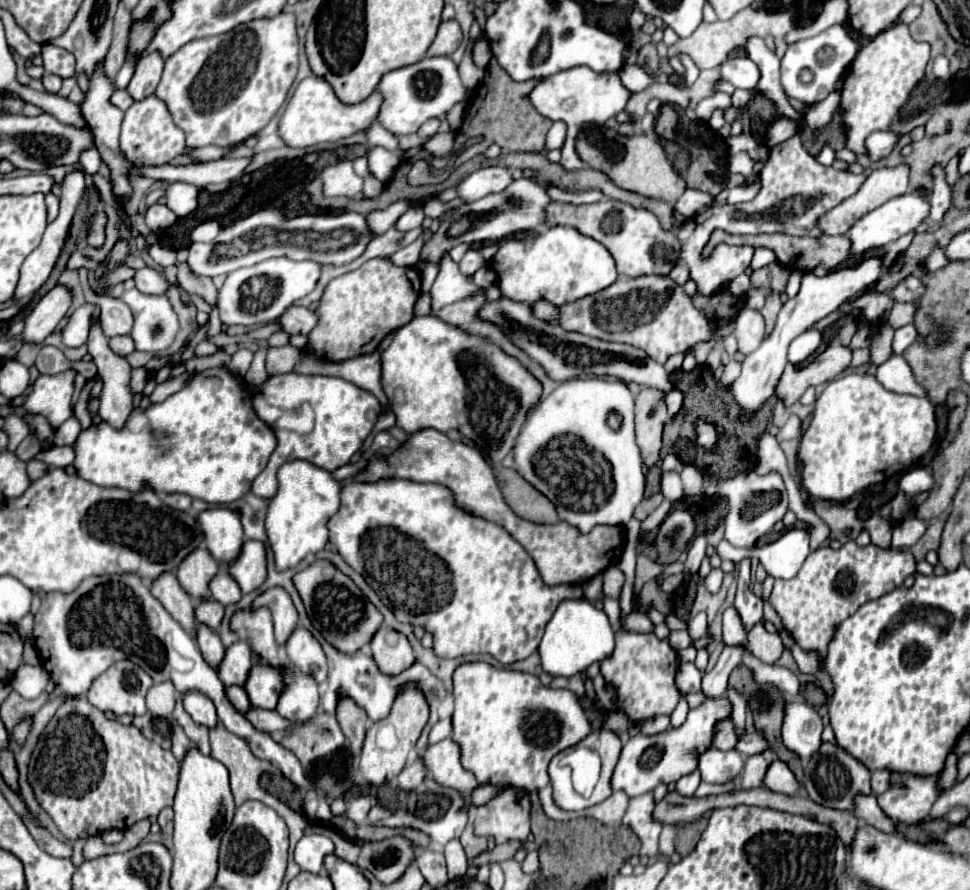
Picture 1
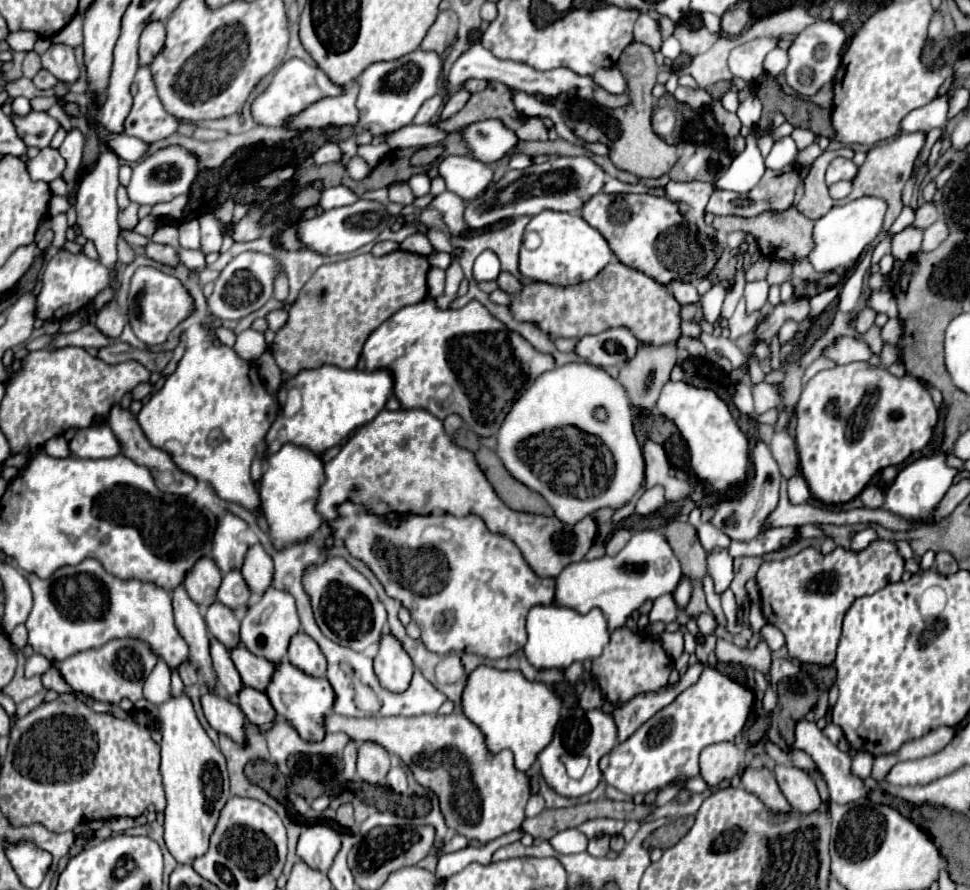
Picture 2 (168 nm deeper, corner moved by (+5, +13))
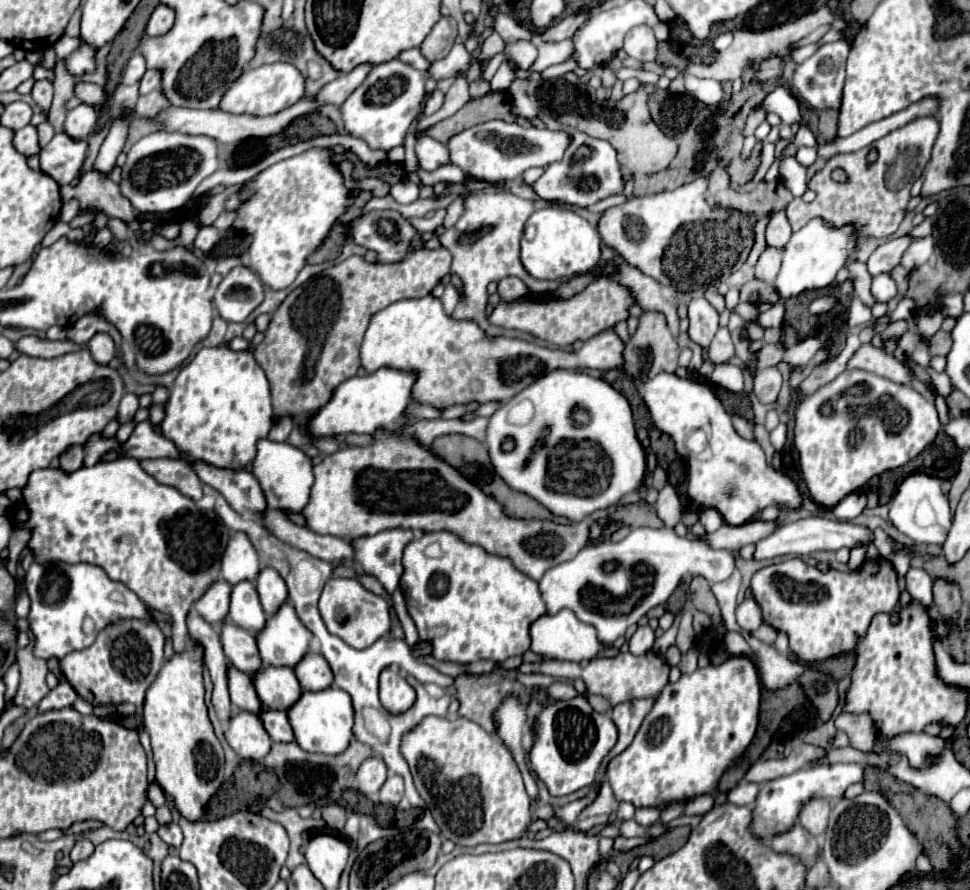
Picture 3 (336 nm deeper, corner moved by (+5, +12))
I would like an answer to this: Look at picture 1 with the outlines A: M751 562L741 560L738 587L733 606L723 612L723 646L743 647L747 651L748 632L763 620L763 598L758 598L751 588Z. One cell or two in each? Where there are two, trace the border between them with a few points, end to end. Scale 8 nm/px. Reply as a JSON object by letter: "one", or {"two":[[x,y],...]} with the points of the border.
{"A":{"two":[[733,605],[742,624],[748,630]]}}

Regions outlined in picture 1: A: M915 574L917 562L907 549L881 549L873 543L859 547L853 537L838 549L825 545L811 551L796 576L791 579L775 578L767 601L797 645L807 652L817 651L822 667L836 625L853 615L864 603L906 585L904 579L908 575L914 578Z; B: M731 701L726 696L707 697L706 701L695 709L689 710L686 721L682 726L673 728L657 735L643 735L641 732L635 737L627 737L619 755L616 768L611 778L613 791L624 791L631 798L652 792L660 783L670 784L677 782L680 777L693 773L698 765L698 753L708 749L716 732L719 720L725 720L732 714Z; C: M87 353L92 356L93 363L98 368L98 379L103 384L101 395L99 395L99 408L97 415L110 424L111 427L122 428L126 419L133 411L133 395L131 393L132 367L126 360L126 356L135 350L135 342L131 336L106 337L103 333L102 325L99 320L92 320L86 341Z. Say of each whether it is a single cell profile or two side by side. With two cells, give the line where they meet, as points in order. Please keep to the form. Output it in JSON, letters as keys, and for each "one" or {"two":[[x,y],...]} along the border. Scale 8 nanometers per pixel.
{"A":"one","B":"one","C":{"two":[[109,338],[109,346],[118,355],[125,358]]}}

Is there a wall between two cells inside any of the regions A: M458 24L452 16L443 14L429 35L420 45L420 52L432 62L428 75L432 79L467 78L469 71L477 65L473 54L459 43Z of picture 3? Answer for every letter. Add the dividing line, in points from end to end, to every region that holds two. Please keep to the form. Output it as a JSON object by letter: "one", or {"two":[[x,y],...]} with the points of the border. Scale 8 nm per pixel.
{"A":{"two":[[458,42],[444,56],[432,62]]}}

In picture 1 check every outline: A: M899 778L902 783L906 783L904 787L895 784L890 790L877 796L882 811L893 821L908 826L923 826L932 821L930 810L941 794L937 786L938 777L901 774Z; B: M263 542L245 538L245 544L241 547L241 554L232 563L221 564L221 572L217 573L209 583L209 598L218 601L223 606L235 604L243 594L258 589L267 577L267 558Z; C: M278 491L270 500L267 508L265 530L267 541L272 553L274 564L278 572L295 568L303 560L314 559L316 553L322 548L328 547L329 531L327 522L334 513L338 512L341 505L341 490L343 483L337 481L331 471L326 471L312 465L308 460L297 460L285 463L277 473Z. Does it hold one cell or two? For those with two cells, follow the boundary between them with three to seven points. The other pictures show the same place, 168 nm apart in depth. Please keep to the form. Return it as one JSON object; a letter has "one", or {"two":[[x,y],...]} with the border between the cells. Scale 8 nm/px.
{"A":"one","B":{"two":[[222,571],[225,571],[235,581],[243,593]]},"C":"one"}

